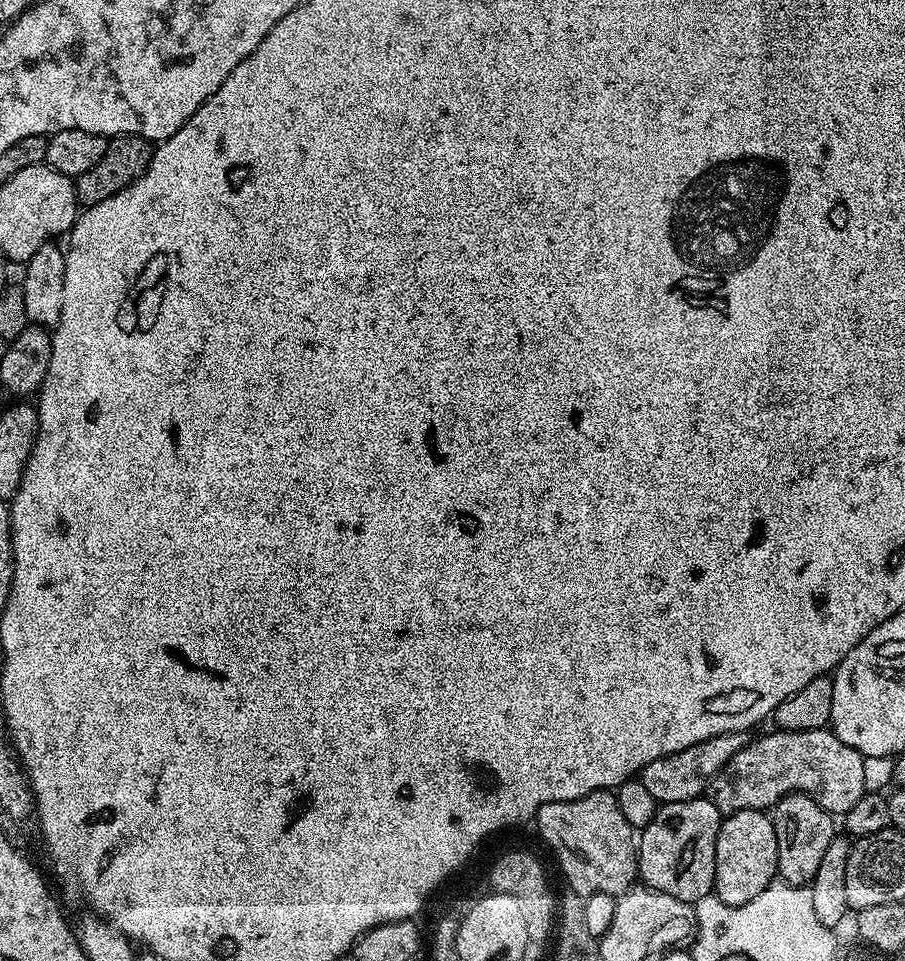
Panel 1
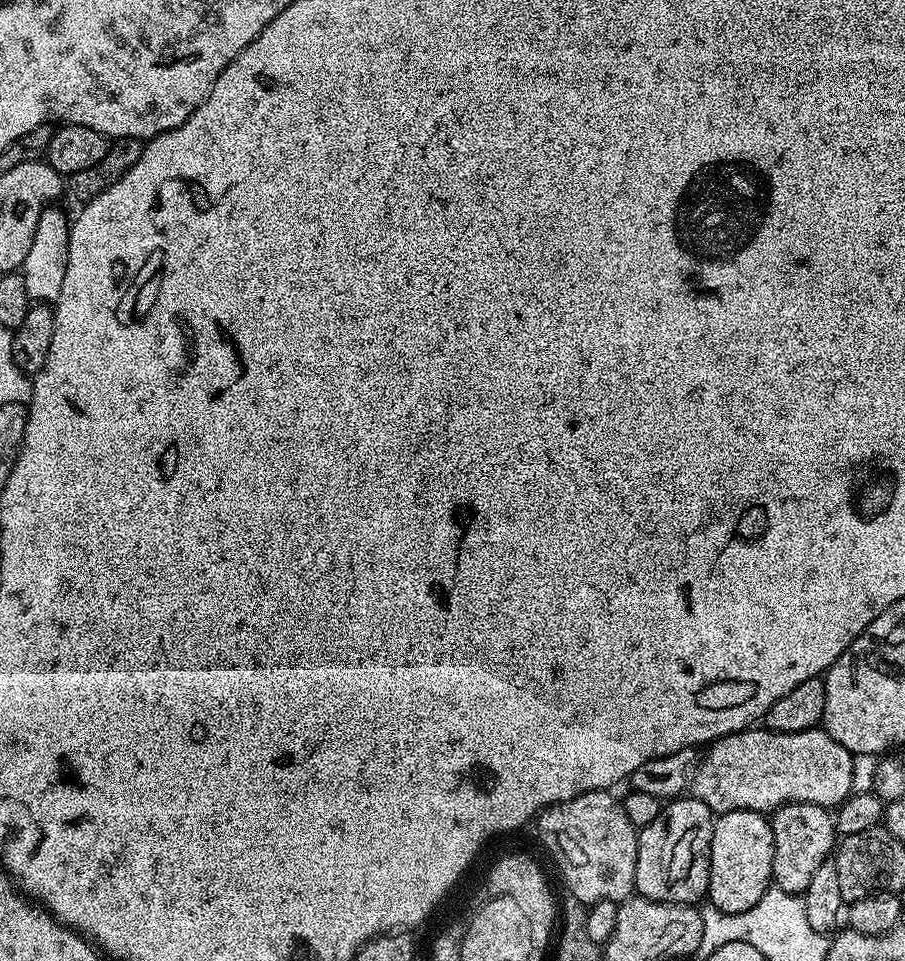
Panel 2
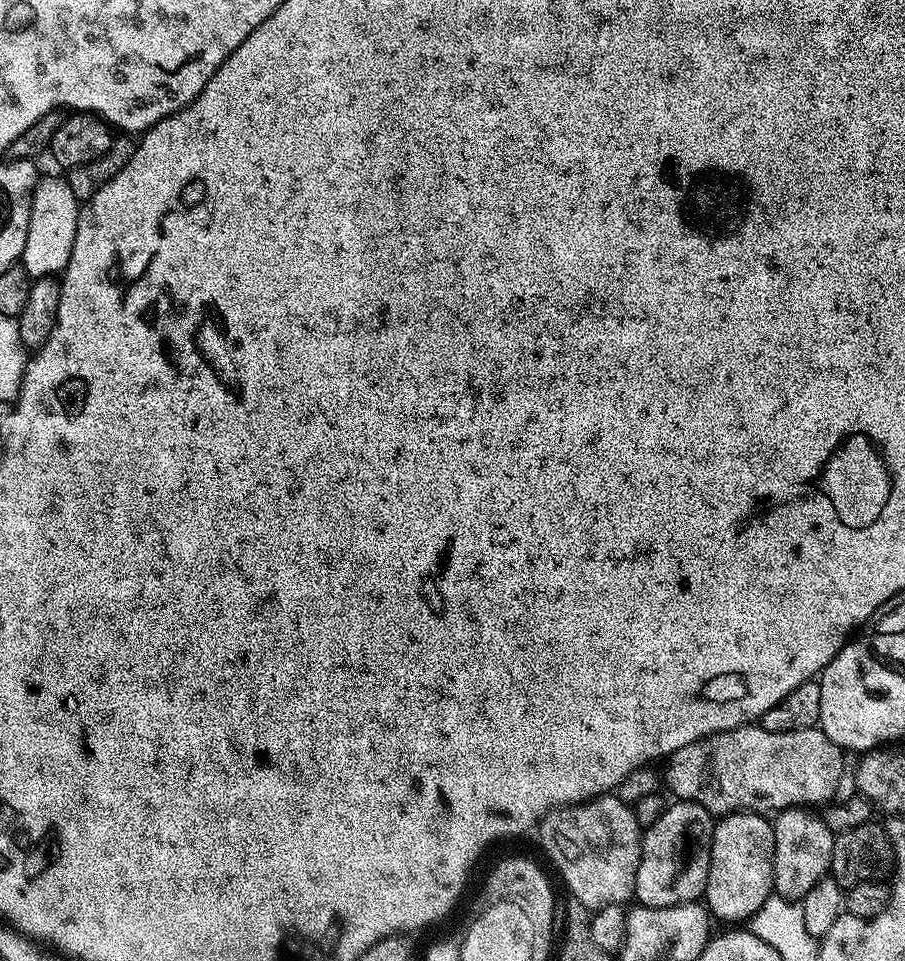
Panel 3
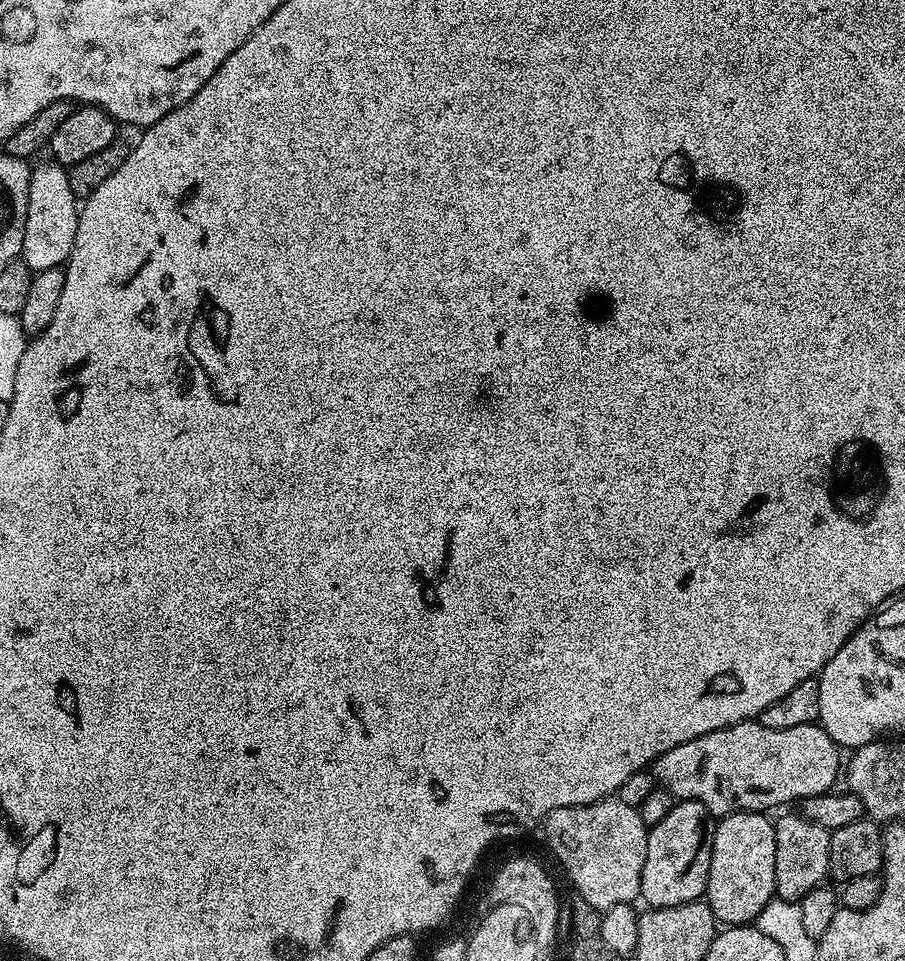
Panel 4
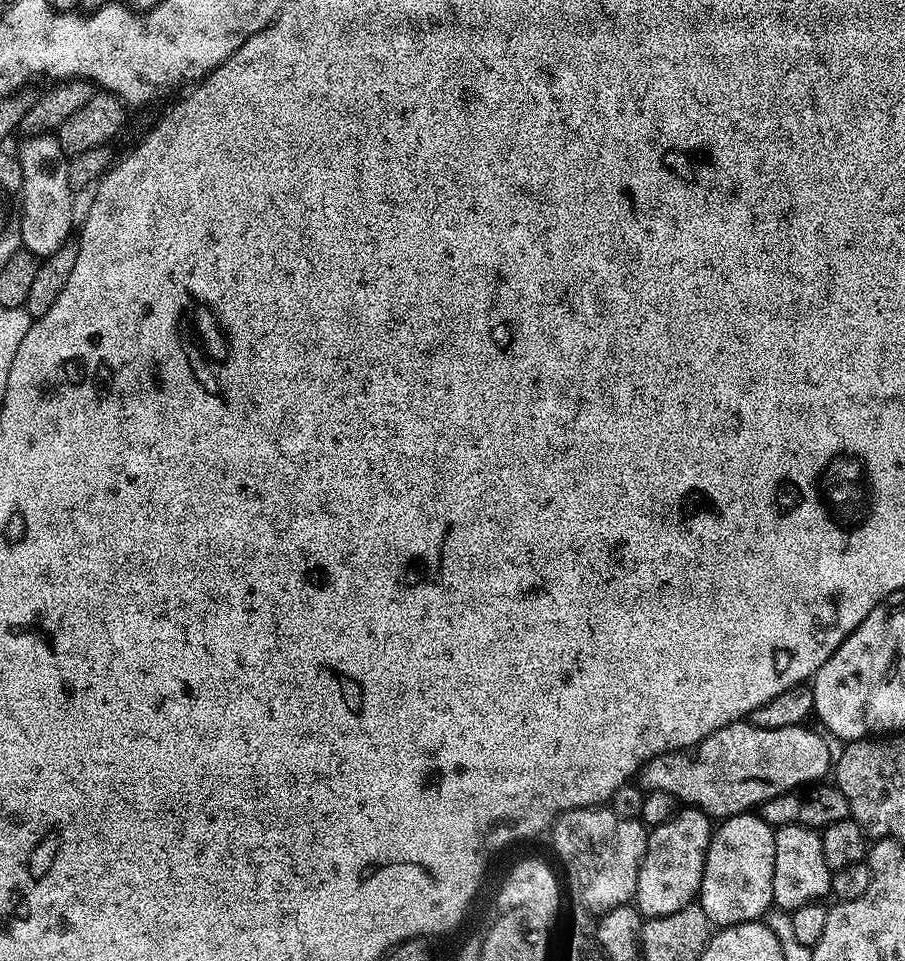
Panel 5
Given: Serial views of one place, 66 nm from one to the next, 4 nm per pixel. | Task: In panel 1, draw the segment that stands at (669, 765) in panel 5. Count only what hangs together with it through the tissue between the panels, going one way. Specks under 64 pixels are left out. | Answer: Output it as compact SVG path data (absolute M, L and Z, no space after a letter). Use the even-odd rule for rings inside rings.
M827 727L808 729L805 732L784 732L772 730L769 736L760 736L749 739L744 748L739 748L728 763L720 769L710 785L710 798L714 806L722 814L737 812L738 810L761 810L771 809L772 805L778 803L784 796L791 796L794 792L803 792L818 806L822 806L833 817L843 817L844 813L858 802L865 794L864 780L868 777L864 769L866 757L854 746L846 746Z

